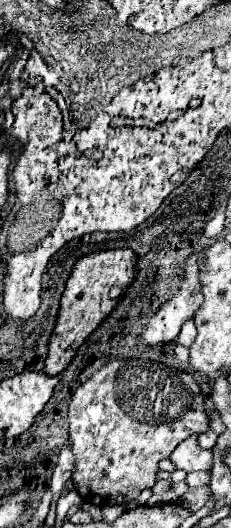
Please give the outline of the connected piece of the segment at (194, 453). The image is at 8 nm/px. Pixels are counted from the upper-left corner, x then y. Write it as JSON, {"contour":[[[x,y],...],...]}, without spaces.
{"contour":[[[198,436],[186,438],[178,448],[172,452],[170,460],[176,464],[176,468],[182,468],[186,472],[210,472],[212,470],[212,450],[202,450],[196,442]]]}

